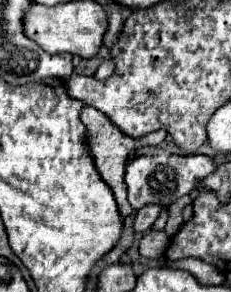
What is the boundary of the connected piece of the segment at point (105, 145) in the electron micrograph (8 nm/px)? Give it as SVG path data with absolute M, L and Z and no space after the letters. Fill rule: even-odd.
M83 106L81 110L81 120L83 124L87 126L87 132L89 132L89 148L91 148L91 154L93 154L93 160L95 160L95 166L99 170L99 174L103 176L103 180L107 182L107 186L113 190L113 196L117 200L117 206L119 206L119 214L125 218L133 212L129 200L127 200L127 186L125 186L125 180L123 180L123 174L125 174L125 150L127 148L141 148L141 146L157 146L159 142L165 140L167 132L165 130L157 130L153 134L147 134L147 136L141 136L141 138L133 138L131 144L127 142L129 138L125 138L125 134L121 130L117 130L109 118L105 118L103 112L99 112L97 108L93 106Z

